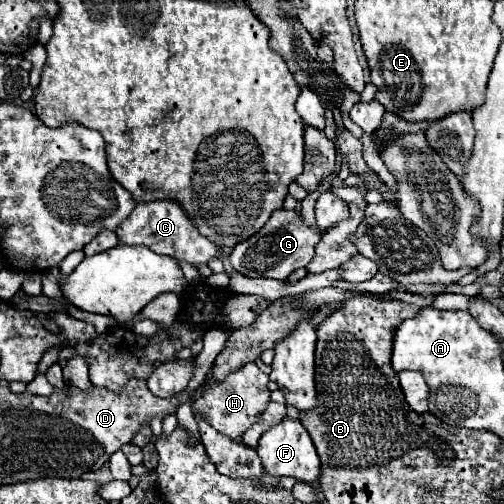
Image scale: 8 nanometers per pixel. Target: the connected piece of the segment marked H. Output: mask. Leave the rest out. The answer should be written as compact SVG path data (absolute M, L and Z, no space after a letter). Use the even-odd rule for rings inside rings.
M247 362L245 366L241 366L239 370L235 370L233 374L229 374L225 380L217 382L213 380L213 370L207 372L203 386L205 388L213 388L213 396L205 394L201 396L201 412L205 414L207 422L221 434L227 434L231 440L241 442L243 432L255 422L257 414L265 410L267 402L269 402L269 390L267 390L267 374L263 374L255 362Z

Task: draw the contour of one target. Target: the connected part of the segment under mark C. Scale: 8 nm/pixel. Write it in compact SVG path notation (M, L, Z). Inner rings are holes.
M163 198L163 200L153 200L153 202L139 202L133 212L129 214L127 220L123 220L117 228L117 236L123 244L141 244L151 248L157 254L167 254L175 260L201 266L207 264L213 258L221 256L221 248L199 234L199 230L193 226L193 220L185 214L183 206L175 198Z

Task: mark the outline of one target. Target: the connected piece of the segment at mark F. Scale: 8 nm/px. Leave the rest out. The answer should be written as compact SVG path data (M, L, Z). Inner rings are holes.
M285 416L279 424L271 426L267 432L263 432L263 436L259 438L257 454L263 462L265 472L269 472L269 474L293 476L299 482L307 482L307 484L313 484L313 480L319 478L319 456L309 438L309 432L303 428L303 424L299 420L293 420L289 416Z

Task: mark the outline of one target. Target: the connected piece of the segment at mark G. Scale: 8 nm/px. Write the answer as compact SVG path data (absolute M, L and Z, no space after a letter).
M277 210L269 218L269 222L253 234L253 238L247 238L245 242L237 244L229 256L231 266L249 278L275 278L285 280L293 270L303 268L311 262L315 244L319 242L319 234L305 226L299 214L295 210Z

